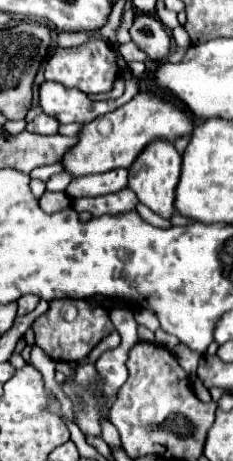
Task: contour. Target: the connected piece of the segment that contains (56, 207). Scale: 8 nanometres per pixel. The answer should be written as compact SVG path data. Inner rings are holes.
M46 191L42 197L40 197L40 207L48 213L54 213L54 211L62 211L66 207L70 207L70 201L66 197L66 193L52 193L52 191Z

